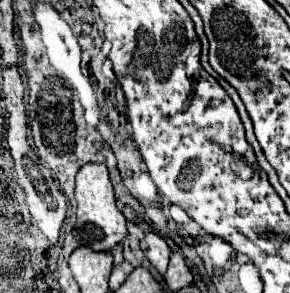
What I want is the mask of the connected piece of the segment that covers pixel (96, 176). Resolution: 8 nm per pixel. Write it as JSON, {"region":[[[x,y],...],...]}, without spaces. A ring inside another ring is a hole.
{"region":[[[101,163],[83,165],[79,169],[77,183],[75,183],[75,199],[77,199],[75,239],[79,241],[79,245],[91,247],[93,251],[111,251],[115,245],[119,245],[125,239],[127,221],[115,205],[115,195],[113,195],[107,167],[103,167]]]}

